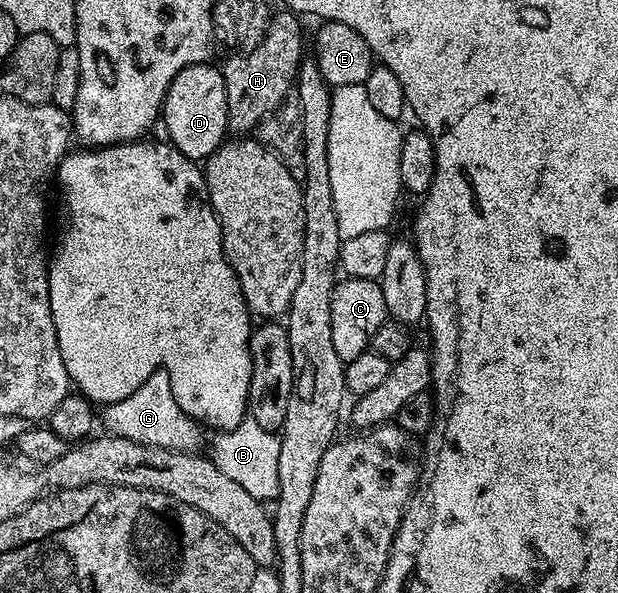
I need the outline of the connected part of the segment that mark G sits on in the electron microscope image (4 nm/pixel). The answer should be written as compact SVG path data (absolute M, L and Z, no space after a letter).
M161 369L154 371L136 393L120 401L103 406L100 411L100 423L107 432L119 435L128 441L136 441L153 447L163 447L169 451L197 452L202 443L202 431L198 420L194 419L180 405L172 393L170 374Z

